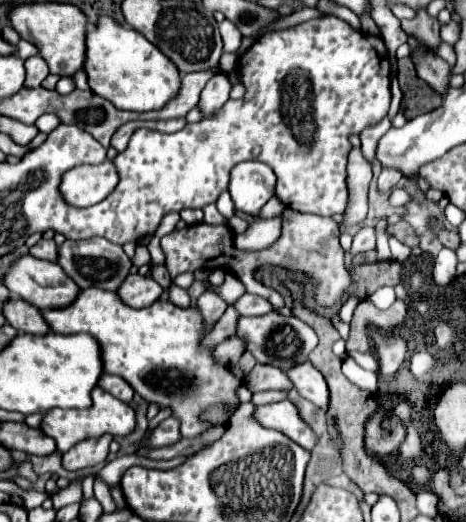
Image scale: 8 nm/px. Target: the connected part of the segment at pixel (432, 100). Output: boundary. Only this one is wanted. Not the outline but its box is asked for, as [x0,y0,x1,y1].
[397,57,443,119]

